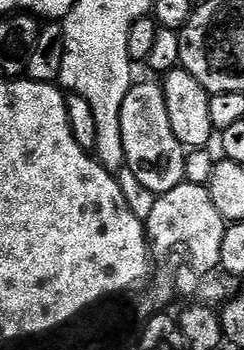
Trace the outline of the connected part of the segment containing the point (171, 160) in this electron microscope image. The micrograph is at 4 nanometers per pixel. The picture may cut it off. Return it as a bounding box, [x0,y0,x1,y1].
[119,83,187,194]

